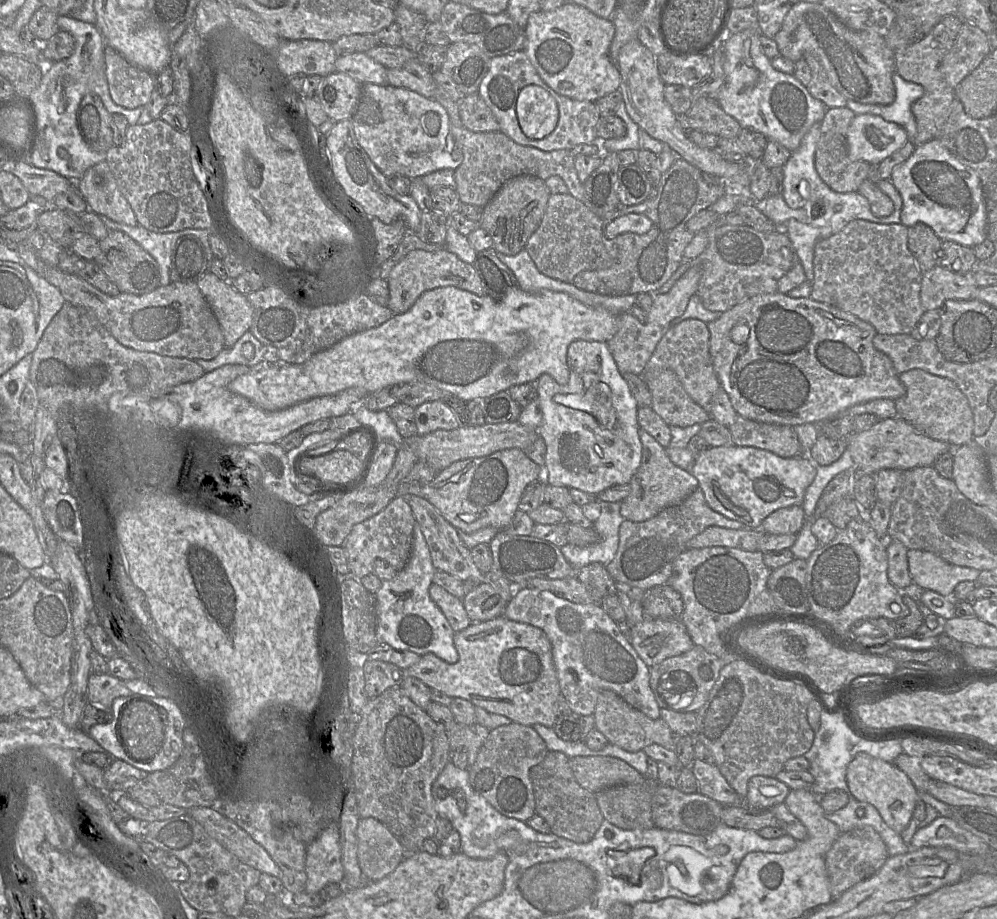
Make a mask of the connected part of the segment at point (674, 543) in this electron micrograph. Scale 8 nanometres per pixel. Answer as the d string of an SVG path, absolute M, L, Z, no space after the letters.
M698 487L683 501L662 509L643 522L625 520L619 528L619 547L614 559L606 565L612 579L644 591L666 584L672 574L673 562L687 549L687 542L710 526L740 530L745 526L712 510Z

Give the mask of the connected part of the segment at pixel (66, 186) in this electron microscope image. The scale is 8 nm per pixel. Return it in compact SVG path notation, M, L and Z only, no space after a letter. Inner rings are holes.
M29 161L11 163L9 170L21 180L32 198L45 199L49 206L58 194L75 188L75 181L52 170L35 167Z

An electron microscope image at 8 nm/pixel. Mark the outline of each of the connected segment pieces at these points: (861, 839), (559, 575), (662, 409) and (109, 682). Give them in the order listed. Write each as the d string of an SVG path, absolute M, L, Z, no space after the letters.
M871 826L841 833L827 852L825 859L832 898L838 898L855 884L876 873L888 858L884 841Z
M498 531L489 547L493 558L492 569L516 587L534 578L563 579L577 576L577 571L566 561L560 548L531 535L517 536L506 531Z
M645 367L641 376L652 395L651 408L669 426L687 427L710 418L709 412L689 396L673 370Z
M92 673L88 679L88 703L100 710L110 710L116 698L131 695L124 681L108 673Z

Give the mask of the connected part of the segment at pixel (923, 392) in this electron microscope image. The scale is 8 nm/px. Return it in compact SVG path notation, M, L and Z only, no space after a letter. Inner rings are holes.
M913 369L898 375L905 394L894 401L897 418L900 418L924 435L957 448L973 441L973 414L965 395L951 380Z

